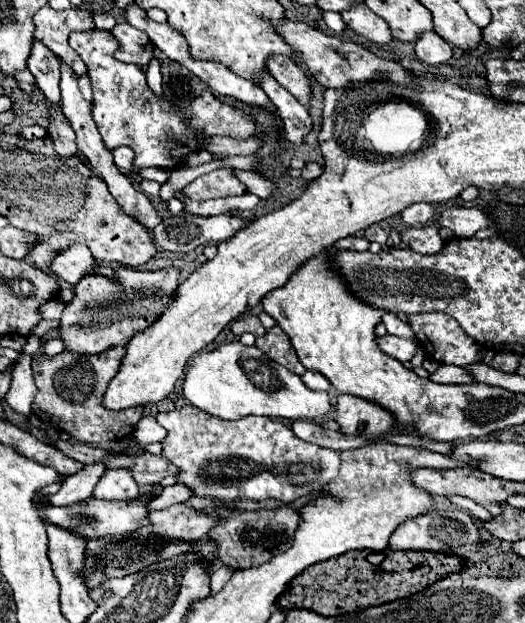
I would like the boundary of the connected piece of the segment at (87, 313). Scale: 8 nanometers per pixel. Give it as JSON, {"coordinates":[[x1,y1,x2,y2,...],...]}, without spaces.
{"coordinates":[[173,266,155,272,131,268,111,270,113,278,91,272,91,276,83,276,79,284,73,284,75,298,65,304,59,322,59,334,65,350,93,356,105,352,107,348,127,346,135,332,143,332,143,328,149,328,161,316,161,312,165,312,167,304,175,298,179,288,181,270]]}

